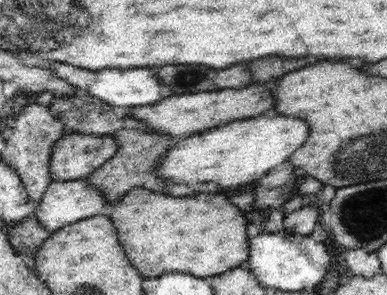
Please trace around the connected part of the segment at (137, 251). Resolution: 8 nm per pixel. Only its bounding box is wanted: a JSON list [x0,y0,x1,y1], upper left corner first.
[101,187,249,279]

